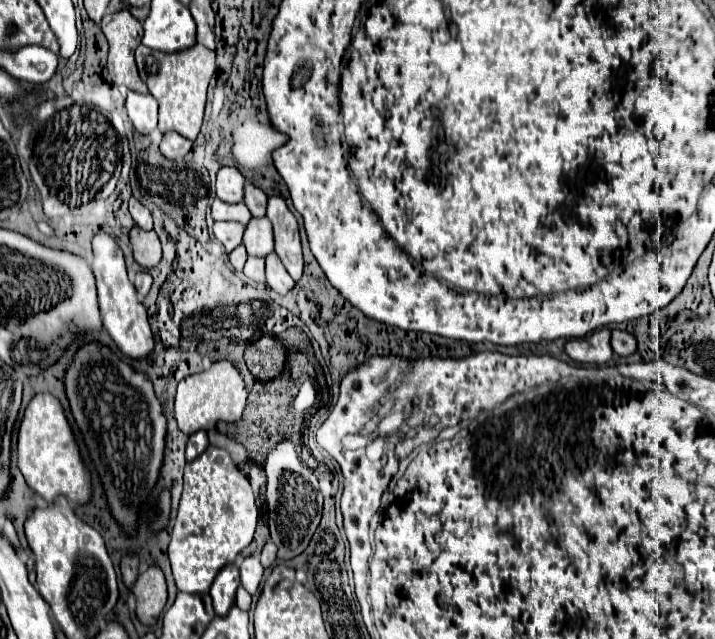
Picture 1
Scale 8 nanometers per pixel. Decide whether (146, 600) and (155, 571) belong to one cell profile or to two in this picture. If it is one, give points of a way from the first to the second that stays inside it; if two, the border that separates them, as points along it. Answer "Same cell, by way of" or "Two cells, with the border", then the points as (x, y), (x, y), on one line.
Same cell, by way of (147, 586)

